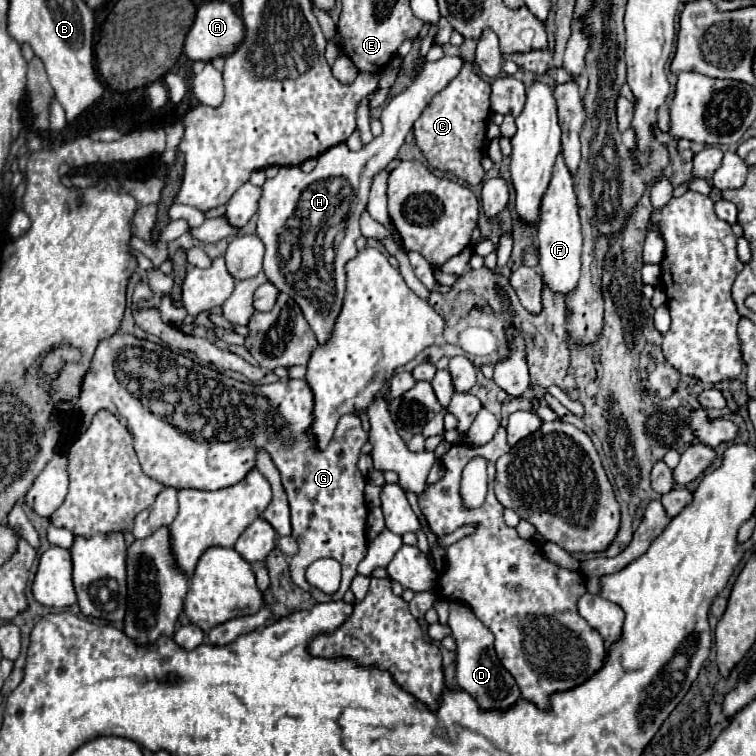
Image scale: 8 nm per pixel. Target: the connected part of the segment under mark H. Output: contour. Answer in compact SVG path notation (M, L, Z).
M443 57L435 63L425 63L421 75L397 97L391 99L391 103L381 113L383 133L375 137L369 145L365 145L359 151L351 151L345 143L339 143L331 149L327 149L323 155L317 157L317 167L311 173L301 171L301 167L281 167L279 173L273 179L267 179L263 185L263 195L259 199L259 211L257 211L257 235L265 245L265 261L263 271L267 279L283 293L291 295L295 303L301 307L311 331L315 333L317 343L327 343L331 339L331 327L335 327L335 319L339 317L339 311L343 307L343 295L347 291L347 279L345 279L345 265L349 259L357 255L357 239L361 237L359 229L359 217L367 209L367 199L371 191L373 177L387 167L391 159L397 157L399 147L405 141L405 135L411 131L415 119L423 113L427 103L449 85L449 81L461 71L461 57Z

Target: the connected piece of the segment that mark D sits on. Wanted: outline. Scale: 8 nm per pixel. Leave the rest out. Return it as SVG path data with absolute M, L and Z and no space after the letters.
M461 601L449 603L449 627L451 635L457 643L457 683L463 691L467 691L483 709L507 709L513 705L521 691L517 691L517 683L513 675L499 663L493 647L491 631L475 617L471 607Z

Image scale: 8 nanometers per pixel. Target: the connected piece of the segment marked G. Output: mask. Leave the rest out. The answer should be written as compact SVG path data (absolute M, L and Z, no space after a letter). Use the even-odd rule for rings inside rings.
M115 333L113 337L99 343L89 373L83 379L81 395L75 405L75 415L81 419L81 431L89 425L91 417L101 409L109 409L129 427L135 451L143 471L175 489L223 489L231 487L255 467L257 451L267 451L273 459L275 467L281 473L283 489L289 497L291 507L291 527L293 537L299 543L299 553L289 559L291 579L305 591L313 595L315 601L325 603L333 599L341 599L349 589L351 579L357 575L357 565L367 553L367 537L365 537L365 521L367 521L367 505L365 505L365 485L367 477L357 469L359 461L359 445L363 445L369 435L363 429L363 423L357 415L343 415L337 423L335 435L327 449L319 451L313 447L315 437L311 435L313 423L313 395L311 387L307 387L305 379L285 379L265 385L243 383L231 377L221 375L215 369L203 367L183 355L171 353L167 347L157 343L137 339L133 335ZM321 557L333 557L343 567L343 579L337 593L327 595L315 587L311 587L305 579L307 567Z

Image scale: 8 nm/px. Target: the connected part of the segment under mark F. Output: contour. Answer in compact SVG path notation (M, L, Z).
M563 155L556 157L551 183L541 201L541 221L537 227L539 239L539 267L545 285L557 295L569 295L575 291L581 273L581 223L577 215L577 197L569 169L565 167Z

